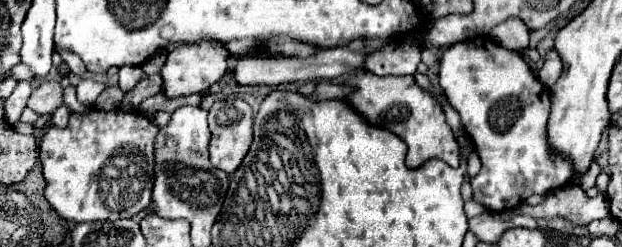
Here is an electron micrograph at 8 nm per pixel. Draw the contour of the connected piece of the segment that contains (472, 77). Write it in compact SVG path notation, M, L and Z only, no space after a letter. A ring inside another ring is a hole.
M488 35L474 37L448 47L440 59L440 87L446 93L448 103L460 113L462 125L474 141L476 153L482 161L480 173L472 179L474 201L490 211L506 211L524 203L530 195L548 195L554 189L564 187L572 181L574 163L564 155L556 153L548 143L548 111L550 99L542 83L534 77L530 65L522 55L502 49Z

